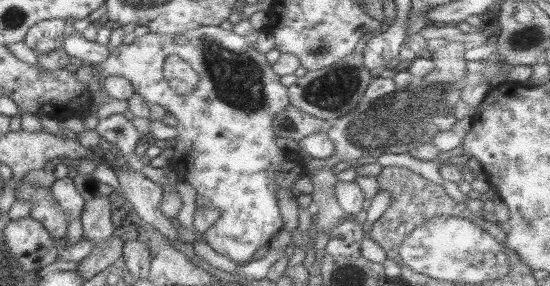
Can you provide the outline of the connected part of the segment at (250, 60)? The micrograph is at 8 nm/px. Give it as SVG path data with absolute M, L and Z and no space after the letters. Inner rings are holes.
M199 26L198 28L187 30L183 34L177 34L176 36L148 32L141 37L136 37L131 44L125 45L121 43L114 51L108 53L108 56L100 62L100 64L94 65L93 70L88 66L86 66L86 68L80 67L75 73L76 80L78 80L80 84L85 84L85 80L90 79L93 71L98 72L98 74L100 74L99 78L101 79L106 78L107 76L121 76L122 78L125 78L132 85L133 91L138 94L140 98L143 98L146 104L158 104L158 106L164 108L166 113L176 118L175 129L179 138L176 138L172 143L174 154L172 154L172 158L169 160L168 165L170 166L170 169L173 170L173 175L175 175L178 180L189 184L194 189L196 209L208 207L208 209L216 209L216 211L220 213L220 216L216 218L216 222L212 223L212 226L208 227L208 230L205 230L202 234L206 244L208 244L216 254L221 254L228 258L231 264L243 265L250 262L252 258L254 258L256 249L268 245L268 240L272 238L272 234L281 229L282 220L278 206L276 205L276 190L279 188L288 189L288 187L296 181L296 178L299 176L296 169L301 166L302 162L295 153L282 150L276 146L277 136L274 136L270 124L272 124L273 118L275 118L279 112L282 112L283 108L288 108L291 104L288 100L287 88L280 83L279 76L271 69L271 66L267 64L264 55L260 54L252 45L248 44L245 37L235 34L233 31L224 30L219 26ZM171 54L175 54L184 62L187 62L192 67L192 70L199 76L198 84L188 94L176 94L168 86L168 83L162 76L161 70L164 59Z

